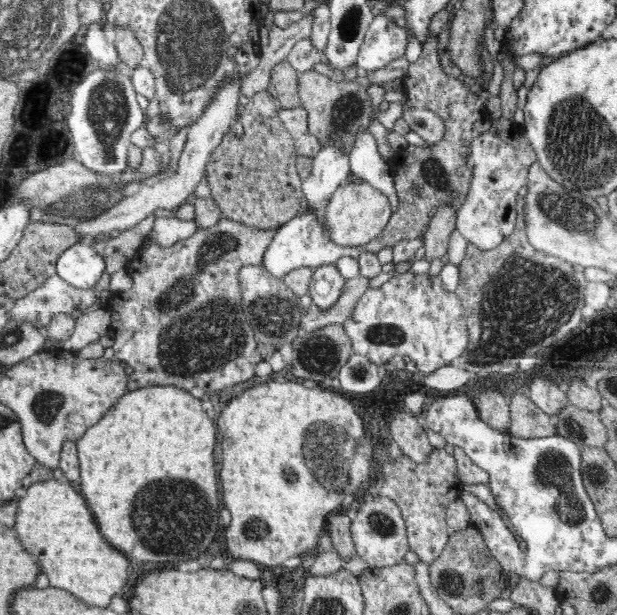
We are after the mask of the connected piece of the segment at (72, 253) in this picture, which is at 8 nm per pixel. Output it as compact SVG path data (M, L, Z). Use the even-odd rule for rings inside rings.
M92 243L72 245L56 262L56 274L80 289L93 289L105 271L105 262Z

